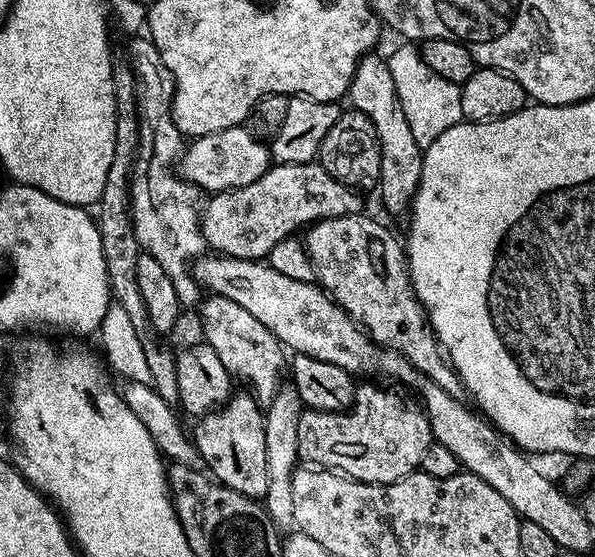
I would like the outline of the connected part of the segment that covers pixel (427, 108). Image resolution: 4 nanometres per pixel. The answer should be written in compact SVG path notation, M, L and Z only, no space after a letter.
M402 44L391 54L386 63L392 72L392 81L396 83L396 96L400 96L400 108L404 108L404 116L412 127L412 136L416 144L423 148L430 146L436 136L444 136L448 128L463 121L462 116L462 88L459 83L444 80L428 64L424 64L419 47L414 44Z

